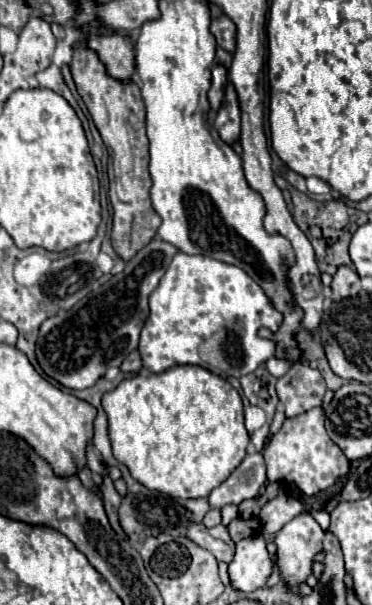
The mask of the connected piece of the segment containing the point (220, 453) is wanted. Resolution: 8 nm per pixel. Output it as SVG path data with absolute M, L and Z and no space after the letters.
M175 366L161 374L135 374L123 378L115 390L103 394L103 408L109 418L113 456L149 490L175 498L209 496L247 454L249 434L243 424L243 402L239 392L225 378L201 366Z

